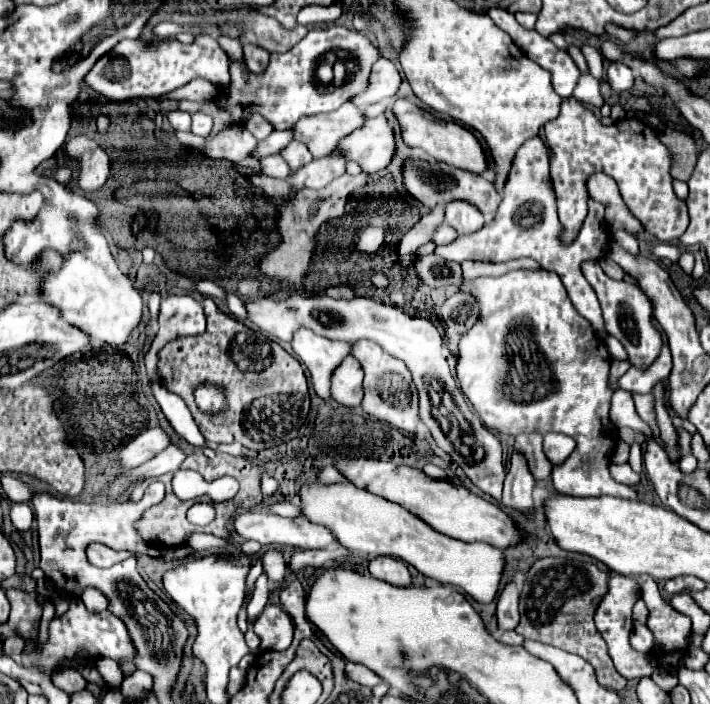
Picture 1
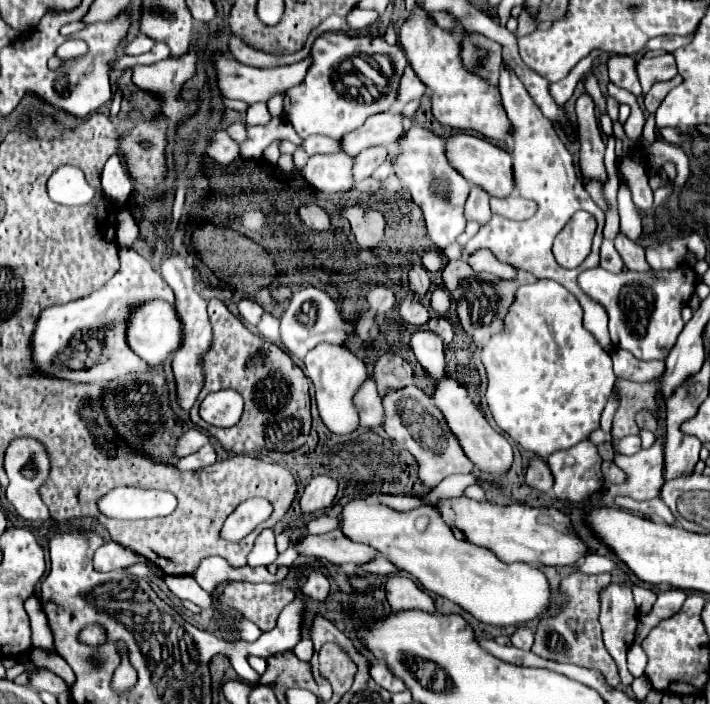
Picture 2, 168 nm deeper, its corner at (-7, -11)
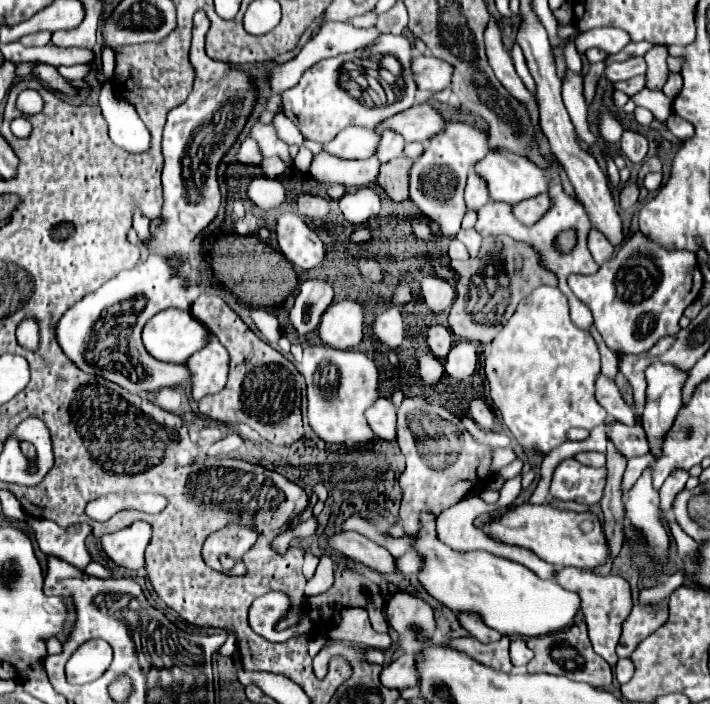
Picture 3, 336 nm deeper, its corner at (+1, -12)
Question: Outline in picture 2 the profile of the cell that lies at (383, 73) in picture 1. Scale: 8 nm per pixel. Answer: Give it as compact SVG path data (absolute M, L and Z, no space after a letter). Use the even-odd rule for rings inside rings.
M406 67L402 77L400 77L400 85L398 85L398 103L408 103L414 99L420 99L424 95L426 87L420 83L420 79L416 79L416 73L412 71L412 67Z

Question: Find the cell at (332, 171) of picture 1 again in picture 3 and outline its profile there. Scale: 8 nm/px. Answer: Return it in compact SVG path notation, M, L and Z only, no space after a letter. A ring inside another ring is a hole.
M386 130L382 134L382 142L380 142L380 152L376 152L378 160L380 162L388 162L392 158L398 158L402 156L402 150L404 150L404 138L402 134L394 132L394 130Z

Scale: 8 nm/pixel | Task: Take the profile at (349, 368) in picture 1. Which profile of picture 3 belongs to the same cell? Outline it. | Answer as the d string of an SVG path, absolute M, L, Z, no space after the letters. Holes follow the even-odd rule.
M380 398L368 410L368 422L372 424L372 430L378 438L396 440L396 406L390 400Z

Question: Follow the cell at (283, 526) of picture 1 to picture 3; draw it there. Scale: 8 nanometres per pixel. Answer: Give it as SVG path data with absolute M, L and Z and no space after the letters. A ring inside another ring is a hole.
M338 532L330 538L330 546L340 556L358 560L376 572L382 574L396 572L396 558L386 548L378 546L376 542L368 540L358 532Z

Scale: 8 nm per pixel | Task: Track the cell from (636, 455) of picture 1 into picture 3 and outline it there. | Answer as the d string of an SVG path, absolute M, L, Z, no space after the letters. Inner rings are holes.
M598 374L598 378L596 378L596 400L608 412L608 416L612 416L624 424L636 424L632 406L628 406L624 402L616 382L604 374Z

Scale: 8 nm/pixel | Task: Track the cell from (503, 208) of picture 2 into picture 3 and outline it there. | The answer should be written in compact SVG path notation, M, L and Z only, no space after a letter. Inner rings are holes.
M544 194L544 196L534 196L534 198L528 198L528 200L520 202L520 204L516 204L516 206L514 206L514 216L516 216L522 224L532 226L532 224L536 224L536 222L548 212L550 204L552 204L552 202L550 202L550 196L548 196L548 194Z

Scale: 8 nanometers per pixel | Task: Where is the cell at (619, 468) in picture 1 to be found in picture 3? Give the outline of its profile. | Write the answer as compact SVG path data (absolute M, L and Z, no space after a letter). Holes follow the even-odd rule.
M578 452L574 460L586 464L586 466L604 466L606 464L606 454L604 452Z

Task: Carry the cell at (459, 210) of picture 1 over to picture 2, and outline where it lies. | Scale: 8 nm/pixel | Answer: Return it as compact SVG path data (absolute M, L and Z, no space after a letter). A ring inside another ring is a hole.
M472 187L468 201L466 201L466 209L464 209L464 217L466 221L476 221L480 225L486 225L492 217L490 213L490 205L488 205L488 193L480 191L480 187Z

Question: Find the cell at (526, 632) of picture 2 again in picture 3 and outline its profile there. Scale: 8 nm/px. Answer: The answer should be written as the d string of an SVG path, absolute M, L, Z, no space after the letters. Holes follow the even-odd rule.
M512 640L510 644L510 658L516 670L524 670L526 664L532 660L532 650L526 646L524 640Z

